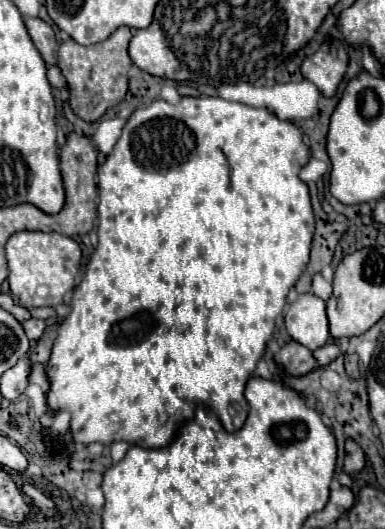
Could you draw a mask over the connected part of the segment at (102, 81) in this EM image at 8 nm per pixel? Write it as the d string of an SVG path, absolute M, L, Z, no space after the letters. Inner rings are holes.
M121 26L109 36L109 40L93 46L81 46L73 40L67 40L59 46L57 66L61 68L61 74L67 80L71 110L85 122L95 122L105 114L109 106L115 106L125 98L127 70L131 66L131 58L127 54L129 40L131 40L131 30L127 26Z

